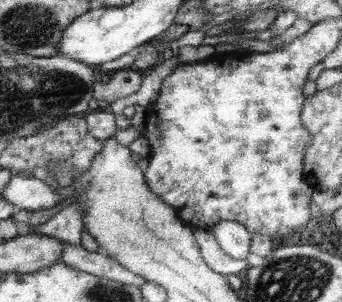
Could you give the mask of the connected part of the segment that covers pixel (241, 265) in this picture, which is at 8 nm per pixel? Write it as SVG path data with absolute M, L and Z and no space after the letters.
M194 228L194 236L201 247L201 252L205 261L215 272L226 275L241 275L250 270L248 260L236 260L225 253L225 250L216 240L214 233L208 229Z

